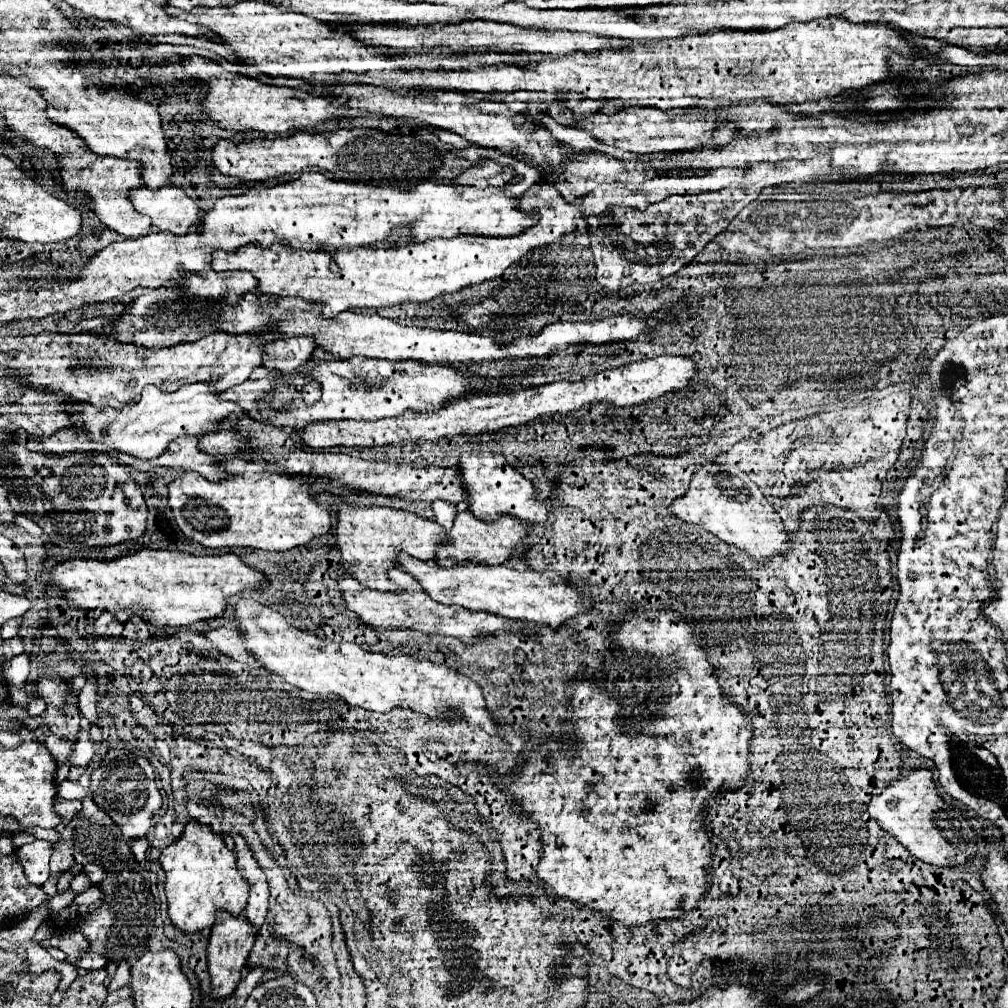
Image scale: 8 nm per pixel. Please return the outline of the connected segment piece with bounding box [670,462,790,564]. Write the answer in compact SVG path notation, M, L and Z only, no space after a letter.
M706 464L700 472L694 474L688 494L678 498L670 510L690 524L698 524L704 530L712 532L726 544L732 544L756 562L766 564L776 556L786 556L790 548L790 536L778 516L778 512L764 498L760 488L736 466L726 464Z

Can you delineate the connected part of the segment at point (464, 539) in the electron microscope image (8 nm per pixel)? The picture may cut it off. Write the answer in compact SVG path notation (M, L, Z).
M458 512L454 528L448 530L448 536L450 542L436 550L440 566L456 566L466 562L494 566L494 564L504 564L514 556L516 544L526 536L526 526L512 516L500 516L494 522L484 522L478 520L472 512Z

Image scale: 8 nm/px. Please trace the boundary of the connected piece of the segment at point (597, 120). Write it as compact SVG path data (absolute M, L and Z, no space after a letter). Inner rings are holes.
M551 103L545 111L552 116L554 122L570 128L580 128L586 130L592 138L598 142L604 142L608 146L632 152L632 154L650 154L650 152L680 152L680 150L700 150L706 146L728 146L732 138L736 138L738 128L730 122L724 120L722 126L716 126L718 114L716 112L702 112L702 114L680 114L680 116L670 116L664 114L662 110L646 108L646 110L620 110L614 116L606 114L590 114L582 120L574 120L572 112L559 103Z

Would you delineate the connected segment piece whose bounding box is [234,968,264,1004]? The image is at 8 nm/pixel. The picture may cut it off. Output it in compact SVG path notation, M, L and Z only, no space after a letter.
M254 968L254 970L250 970L250 972L246 974L246 978L244 978L244 980L238 984L238 988L234 990L234 1000L236 1000L238 1004L244 1004L244 1002L246 1002L246 998L250 996L250 992L260 984L262 974L264 974L264 970L260 970L260 968Z

